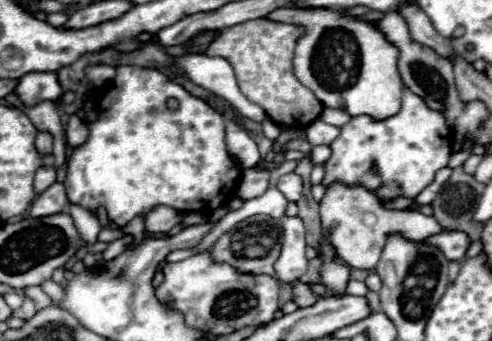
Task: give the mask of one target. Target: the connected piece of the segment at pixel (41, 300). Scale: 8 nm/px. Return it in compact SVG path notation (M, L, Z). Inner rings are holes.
M32 287L32 289L24 289L34 301L36 301L36 307L40 309L40 307L48 307L50 303L52 303L52 299L40 289L40 287Z

